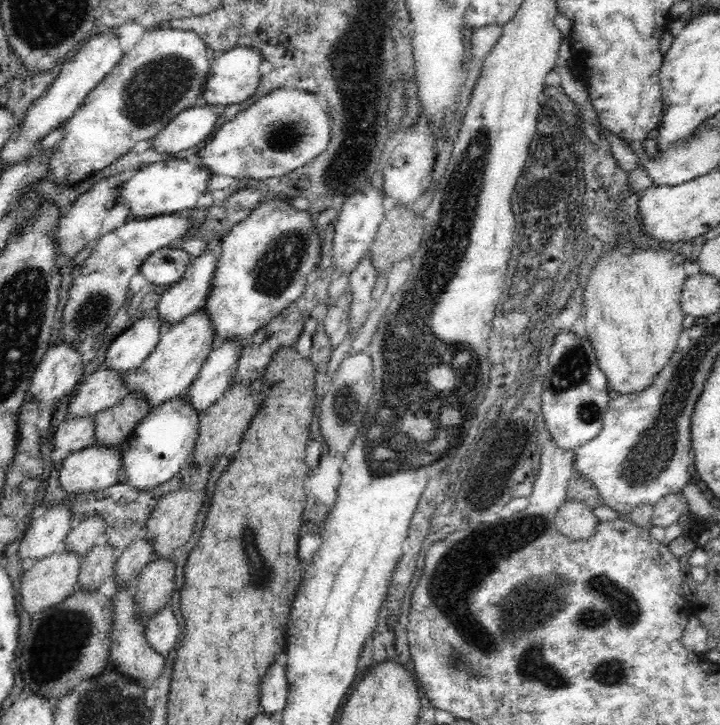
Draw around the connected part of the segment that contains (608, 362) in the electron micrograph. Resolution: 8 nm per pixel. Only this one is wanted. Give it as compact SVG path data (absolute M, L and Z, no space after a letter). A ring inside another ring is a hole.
M616 246L608 256L604 256L605 252L606 250L603 250L599 262L595 264L586 282L585 326L588 326L587 334L593 343L597 363L609 379L608 387L616 395L630 394L632 391L640 391L650 386L654 382L654 376L666 366L674 354L680 333L683 331L681 322L684 313L681 311L679 300L684 280L688 276L682 270L684 258L674 252L650 248L642 250L634 246Z

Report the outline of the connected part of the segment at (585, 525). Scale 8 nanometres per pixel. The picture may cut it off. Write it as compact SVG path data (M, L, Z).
M566 499L555 517L556 529L572 539L587 540L600 523L593 511L584 502Z

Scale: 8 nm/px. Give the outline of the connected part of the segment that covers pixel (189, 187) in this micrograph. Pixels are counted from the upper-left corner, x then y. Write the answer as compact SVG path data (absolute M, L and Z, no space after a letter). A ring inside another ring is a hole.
M167 158L139 169L119 187L115 203L128 205L130 212L138 219L191 212L198 198L209 192L206 186L208 186L210 176L212 172L207 172L202 164L192 164L182 158Z

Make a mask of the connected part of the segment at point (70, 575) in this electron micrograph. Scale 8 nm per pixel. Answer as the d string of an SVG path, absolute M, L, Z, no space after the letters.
M61 547L54 554L47 555L46 558L38 559L28 565L24 576L22 576L20 588L19 605L26 611L26 614L33 616L36 612L42 612L46 607L64 602L70 594L78 589L78 576L81 569L82 554L72 551L68 547Z

